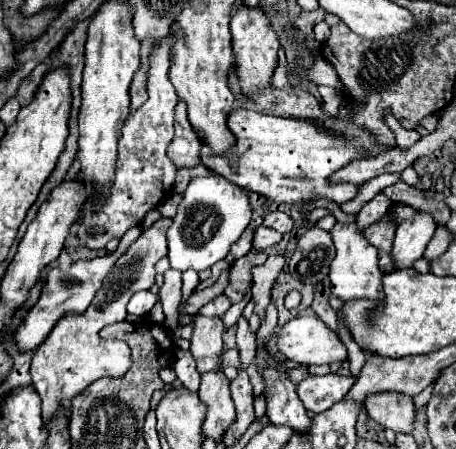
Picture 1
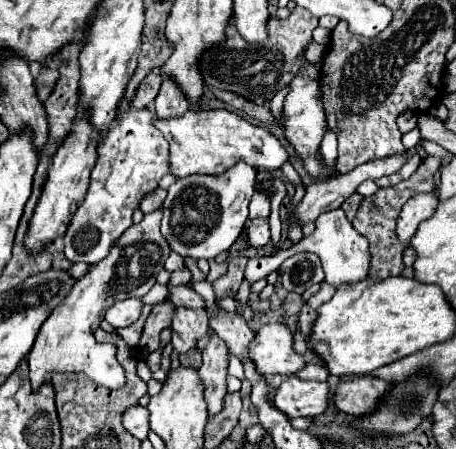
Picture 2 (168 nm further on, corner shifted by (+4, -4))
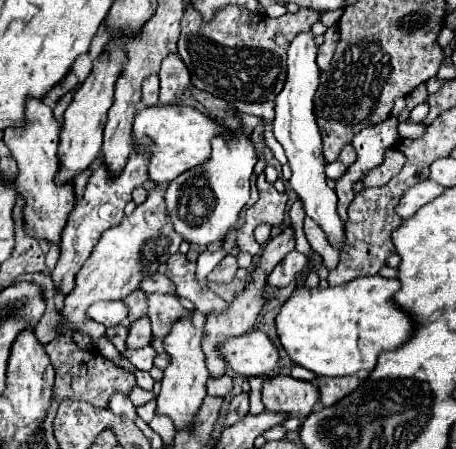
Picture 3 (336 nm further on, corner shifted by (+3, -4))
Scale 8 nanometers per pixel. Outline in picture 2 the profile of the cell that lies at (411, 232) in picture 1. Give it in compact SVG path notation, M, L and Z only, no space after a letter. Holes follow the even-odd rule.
M425 192L419 196L411 196L403 204L397 218L397 236L401 242L409 244L411 236L415 234L415 228L419 226L421 220L429 218L435 212L437 202L439 202L439 196L435 192Z

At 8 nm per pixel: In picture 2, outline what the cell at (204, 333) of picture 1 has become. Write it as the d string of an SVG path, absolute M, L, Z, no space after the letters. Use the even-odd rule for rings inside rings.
M175 308L171 316L171 344L177 354L195 348L203 336L209 334L207 314L203 308Z

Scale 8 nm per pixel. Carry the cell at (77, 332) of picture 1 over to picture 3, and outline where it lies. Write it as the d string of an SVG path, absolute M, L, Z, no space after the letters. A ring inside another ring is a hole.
M158 186L148 192L148 200L140 204L130 216L126 216L118 226L106 230L96 244L92 256L76 274L76 286L64 298L64 308L60 310L62 324L58 326L58 336L62 334L86 334L90 338L100 338L104 330L96 320L88 320L88 306L98 300L124 300L134 290L140 288L140 282L152 276L160 264L164 264L174 252L178 252L182 238L174 232L172 222L166 214L164 190Z

